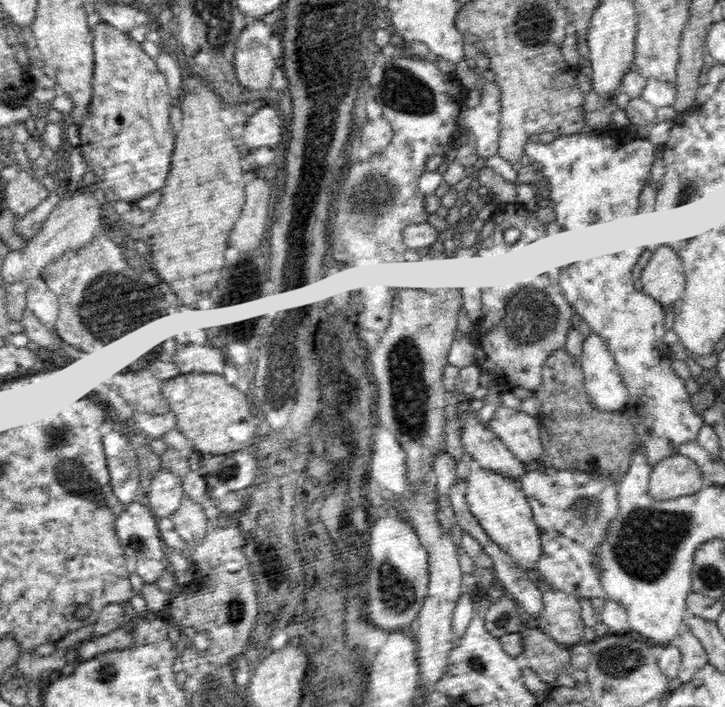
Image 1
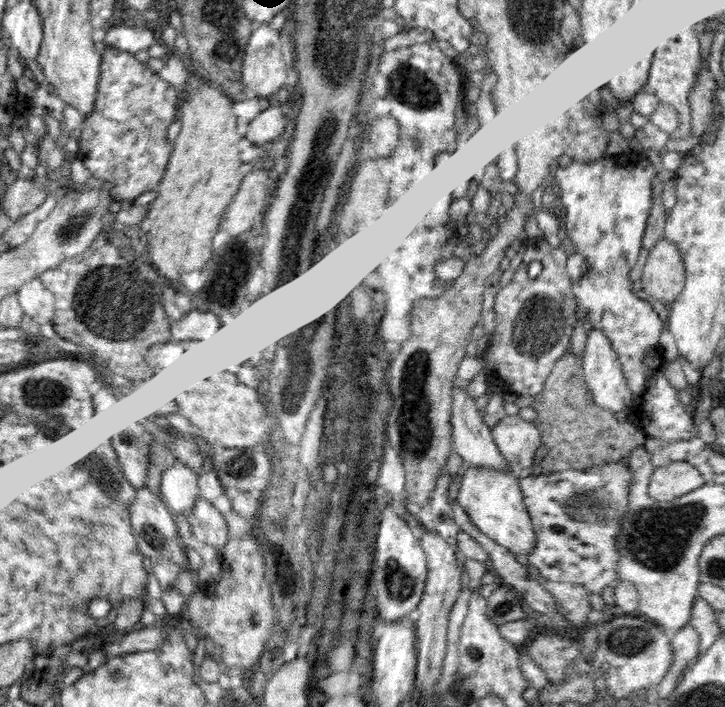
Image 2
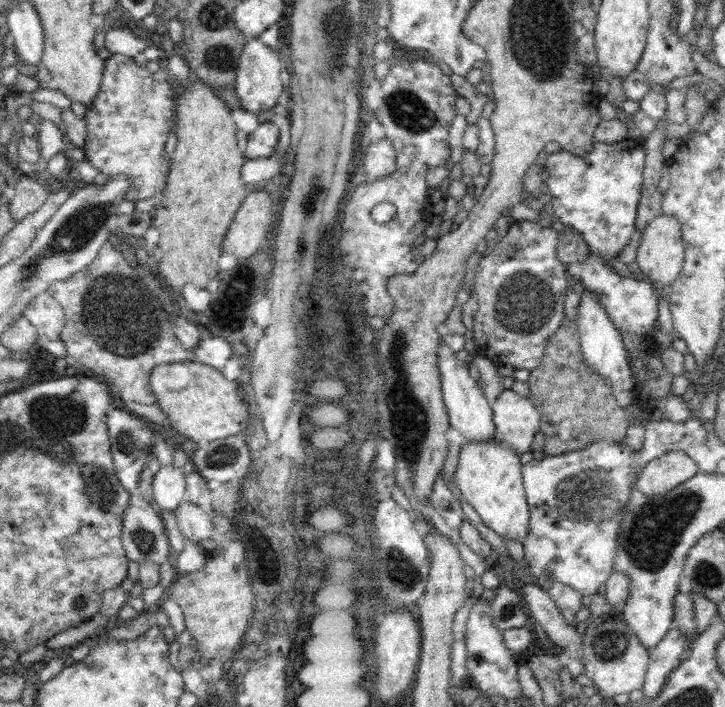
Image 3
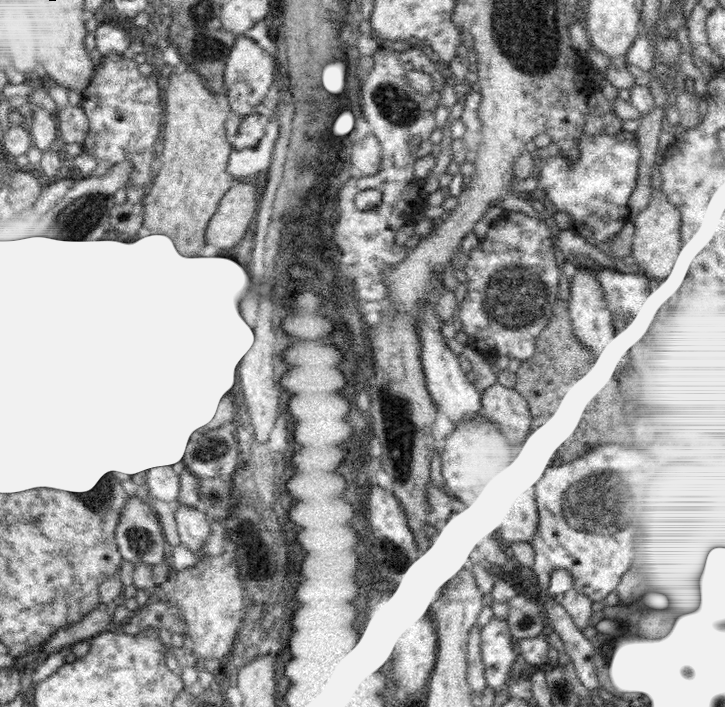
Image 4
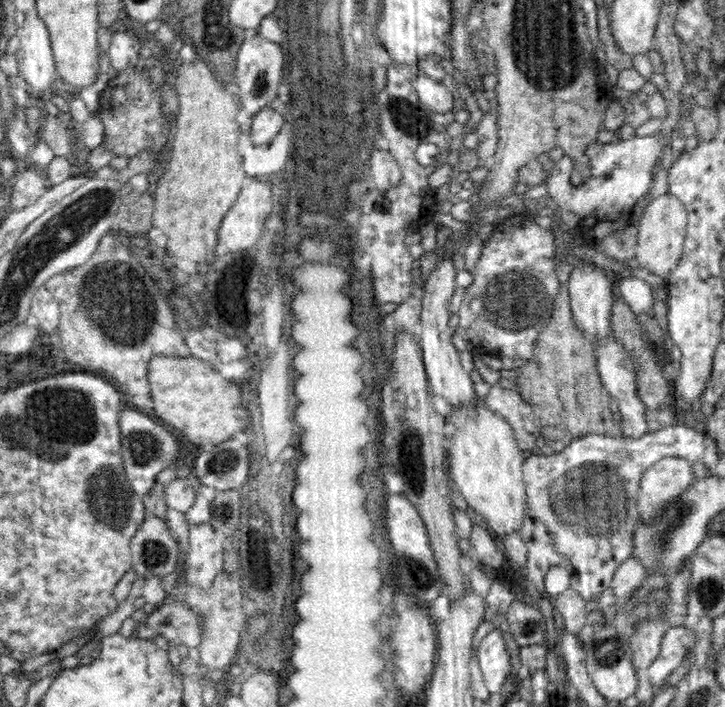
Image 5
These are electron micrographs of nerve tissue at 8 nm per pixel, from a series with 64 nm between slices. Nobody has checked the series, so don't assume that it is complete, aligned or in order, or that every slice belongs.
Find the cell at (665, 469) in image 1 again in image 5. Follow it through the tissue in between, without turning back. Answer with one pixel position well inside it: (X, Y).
(664, 481)

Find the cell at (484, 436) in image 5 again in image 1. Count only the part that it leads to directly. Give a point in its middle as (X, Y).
(503, 511)

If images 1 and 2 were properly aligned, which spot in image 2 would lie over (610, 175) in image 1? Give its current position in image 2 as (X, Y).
(622, 204)

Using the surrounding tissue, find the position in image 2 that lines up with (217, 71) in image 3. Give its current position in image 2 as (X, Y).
(222, 65)

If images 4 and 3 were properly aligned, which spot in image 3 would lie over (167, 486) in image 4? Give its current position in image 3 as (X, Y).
(176, 493)

